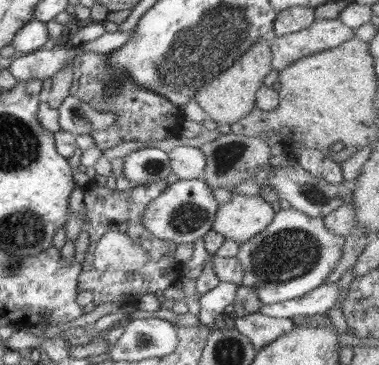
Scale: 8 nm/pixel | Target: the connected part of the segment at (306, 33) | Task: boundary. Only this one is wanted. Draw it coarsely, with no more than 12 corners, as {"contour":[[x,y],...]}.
{"contour":[[341,19],[272,35],[272,66],[281,71],[355,35]]}

